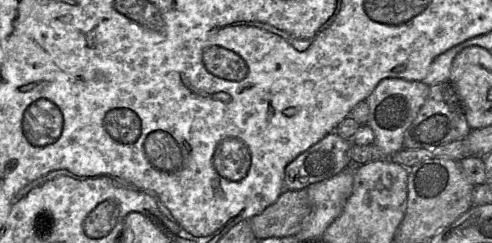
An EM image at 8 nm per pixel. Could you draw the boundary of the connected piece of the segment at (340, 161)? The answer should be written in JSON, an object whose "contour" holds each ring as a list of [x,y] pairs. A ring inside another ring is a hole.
{"contour":[[[331,132],[285,168],[284,189],[300,190],[330,178],[351,165],[351,140]]]}

